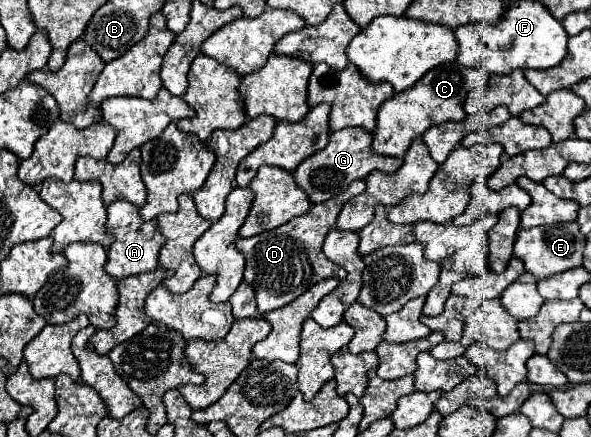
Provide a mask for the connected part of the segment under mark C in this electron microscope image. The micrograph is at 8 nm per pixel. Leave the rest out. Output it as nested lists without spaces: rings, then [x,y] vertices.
[[[457,61],[439,65],[431,71],[427,71],[411,89],[403,93],[395,93],[393,99],[385,101],[379,107],[377,113],[377,127],[373,133],[373,145],[371,149],[377,155],[389,155],[389,157],[403,157],[409,149],[411,141],[419,139],[429,127],[445,123],[445,121],[463,121],[465,111],[463,103],[467,99],[467,93],[473,87],[483,89],[487,73],[479,69],[467,69]]]

